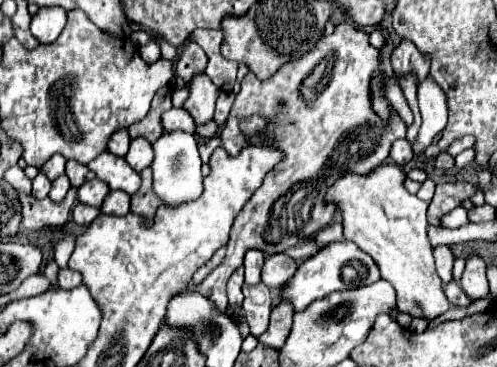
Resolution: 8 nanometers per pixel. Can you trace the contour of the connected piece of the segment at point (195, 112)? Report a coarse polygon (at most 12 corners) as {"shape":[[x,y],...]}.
{"shape":[[207,75],[189,85],[183,107],[197,125],[213,121],[219,89]]}

